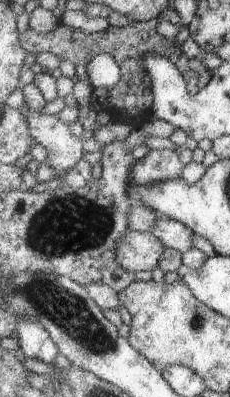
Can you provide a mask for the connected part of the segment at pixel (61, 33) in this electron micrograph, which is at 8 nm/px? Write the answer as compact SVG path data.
M159 18L147 22L133 22L129 26L119 28L110 26L107 31L89 34L82 30L75 30L60 23L56 29L45 34L36 33L33 29L28 29L22 33L22 45L28 53L51 53L61 61L72 62L76 67L78 79L89 84L88 64L100 54L111 55L122 70L121 82L110 91L112 113L119 121L127 123L132 127L138 126L147 118L151 118L154 110L154 91L145 90L141 87L142 78L146 76L146 71L142 68L145 57L168 58L179 70L184 78L186 88L191 94L200 93L206 89L213 78L214 73L206 66L203 59L190 59L181 51L180 47L173 41L165 39L159 35L157 27L162 20Z

